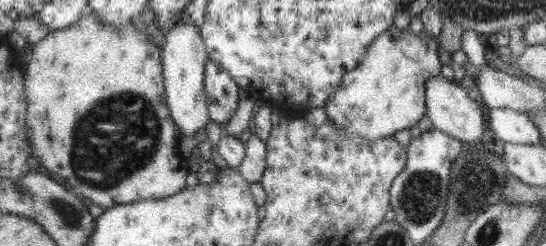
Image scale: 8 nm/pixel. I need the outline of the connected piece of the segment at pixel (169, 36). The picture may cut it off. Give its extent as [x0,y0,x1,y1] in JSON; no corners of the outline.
[162,22,211,138]

